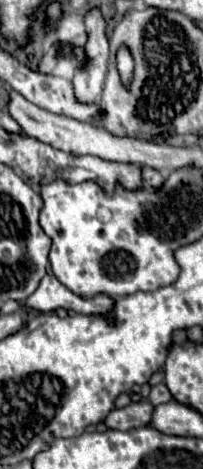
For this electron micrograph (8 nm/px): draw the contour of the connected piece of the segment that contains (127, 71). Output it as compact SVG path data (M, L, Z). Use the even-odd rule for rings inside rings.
M118 48L118 52L116 52L116 68L118 68L120 80L124 82L124 88L128 90L128 86L132 84L132 70L134 70L132 54L130 54L128 48Z

